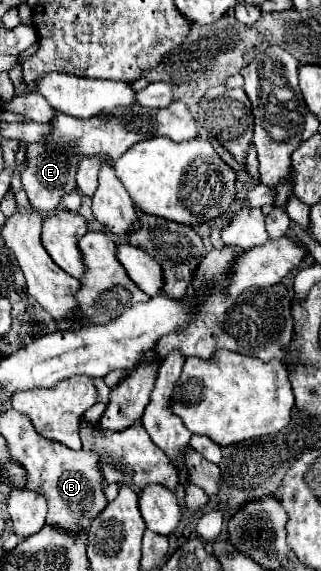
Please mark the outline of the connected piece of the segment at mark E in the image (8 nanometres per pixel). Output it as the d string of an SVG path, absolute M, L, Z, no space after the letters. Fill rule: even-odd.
M183 101L173 103L173 107L165 107L161 111L153 111L149 107L117 107L117 111L109 111L105 115L99 115L95 119L75 119L65 113L57 111L57 117L51 123L53 127L53 143L41 143L27 147L29 165L21 173L23 189L39 213L51 213L63 195L75 191L75 173L79 167L79 159L87 155L109 155L113 161L121 157L129 147L133 147L139 141L165 135L177 143L189 141L197 137L197 125L193 115L189 113L189 107Z

